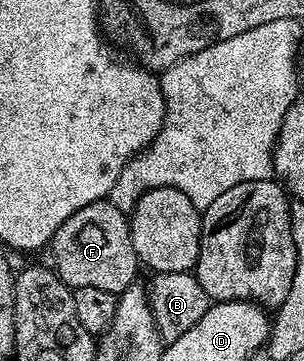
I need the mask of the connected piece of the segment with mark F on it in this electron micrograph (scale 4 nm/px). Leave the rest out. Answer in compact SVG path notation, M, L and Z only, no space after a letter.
M107 199L77 209L63 222L52 237L49 251L55 254L53 270L62 283L74 289L85 286L107 290L118 297L135 282L135 274L141 271L137 253L133 249L133 237L128 212L117 209Z

